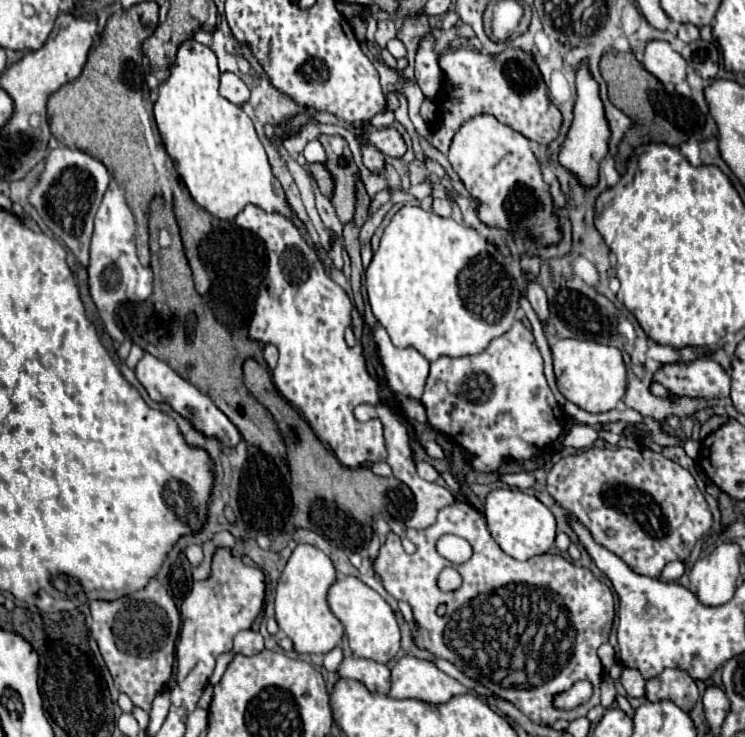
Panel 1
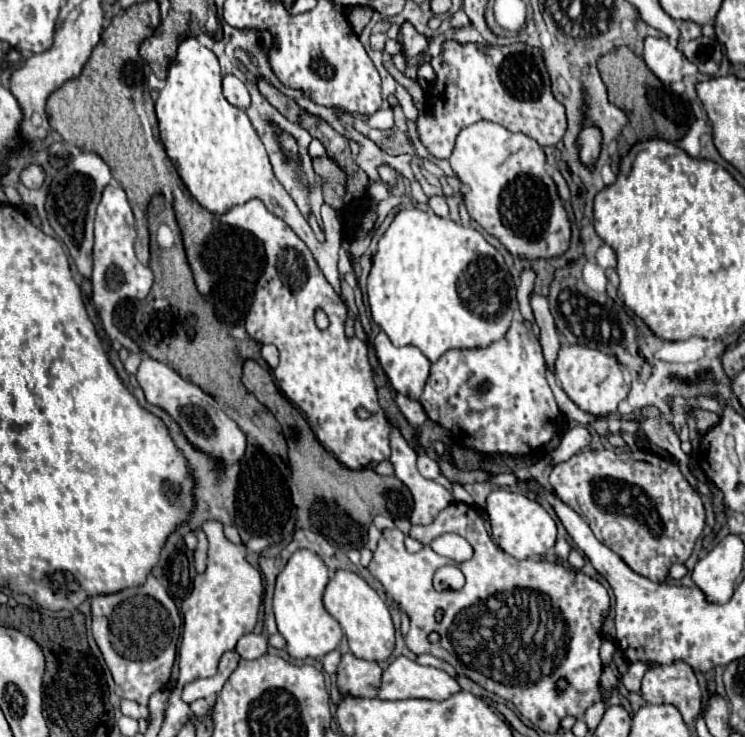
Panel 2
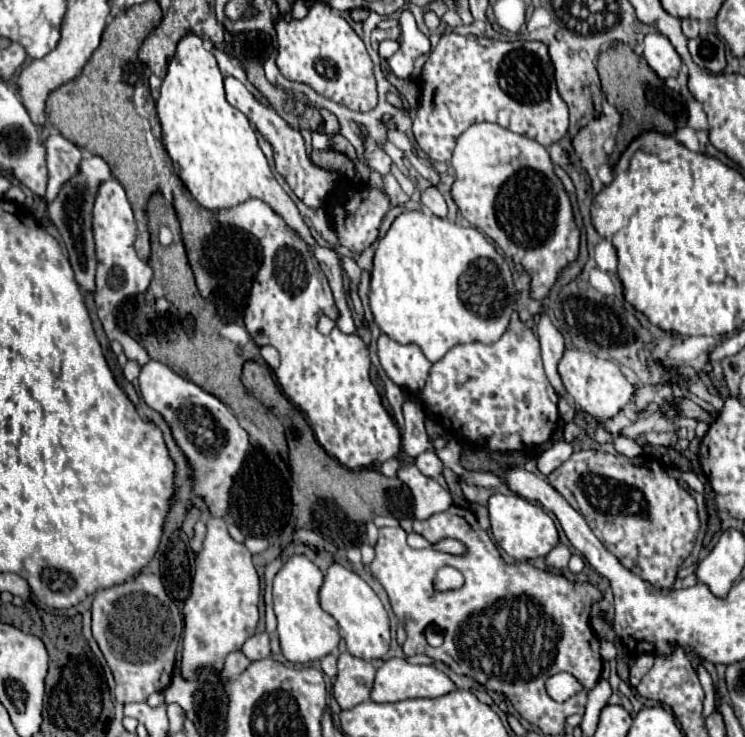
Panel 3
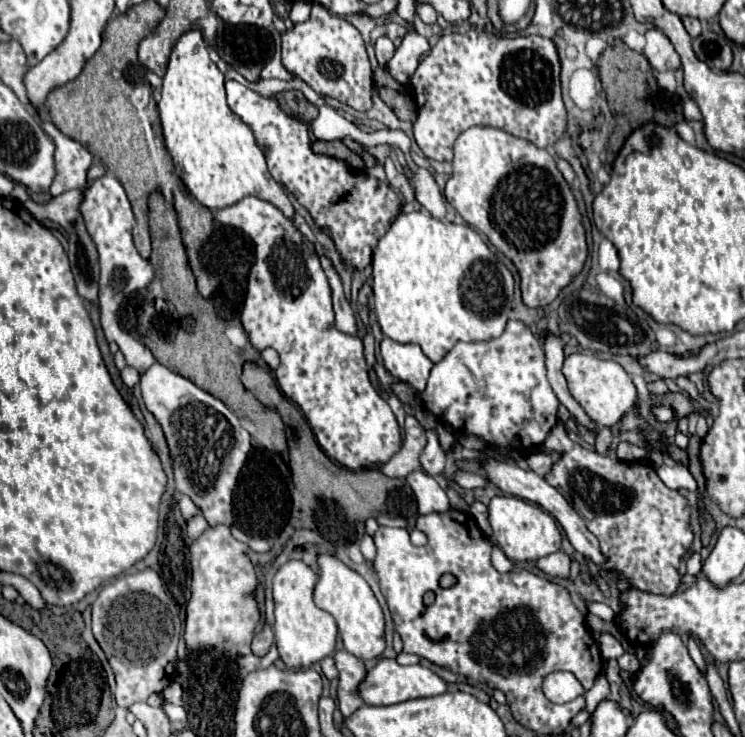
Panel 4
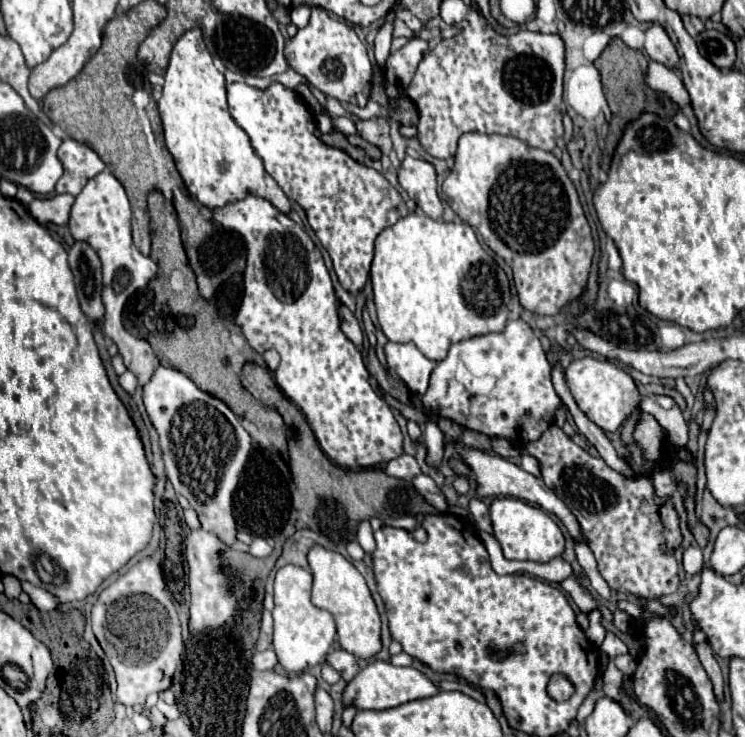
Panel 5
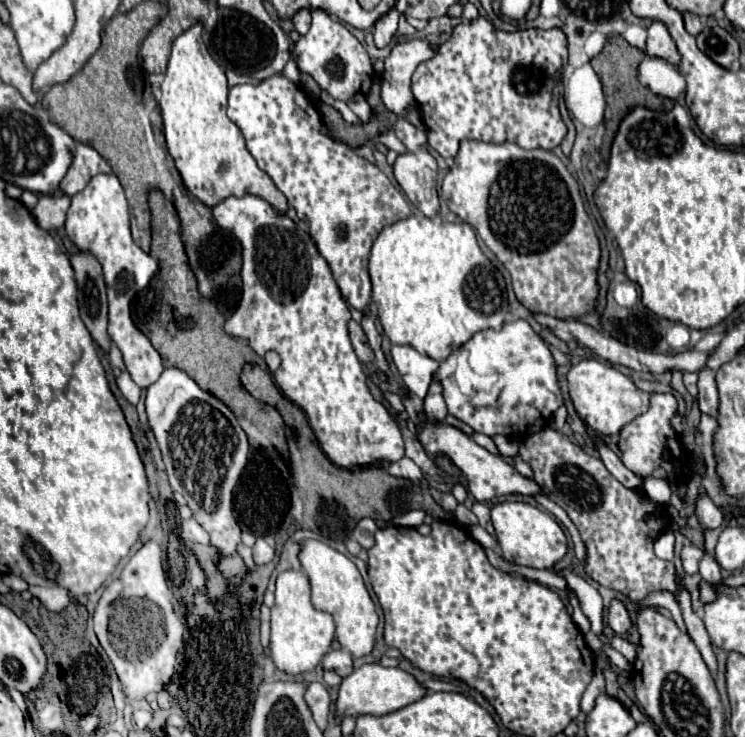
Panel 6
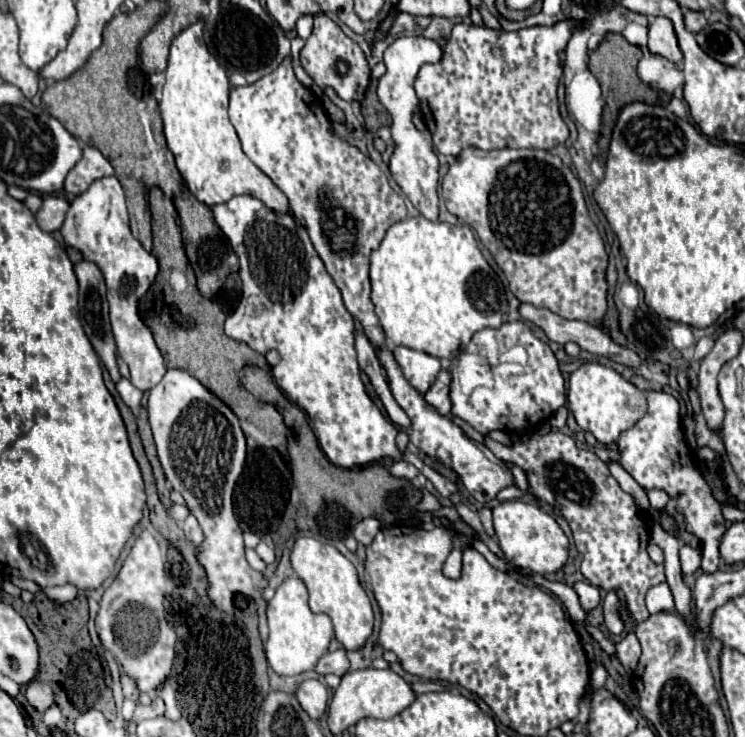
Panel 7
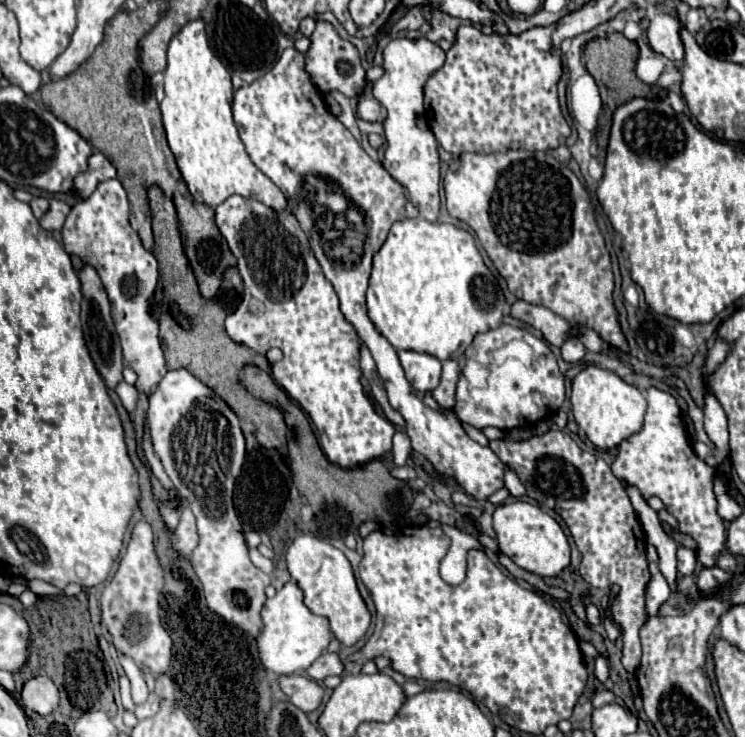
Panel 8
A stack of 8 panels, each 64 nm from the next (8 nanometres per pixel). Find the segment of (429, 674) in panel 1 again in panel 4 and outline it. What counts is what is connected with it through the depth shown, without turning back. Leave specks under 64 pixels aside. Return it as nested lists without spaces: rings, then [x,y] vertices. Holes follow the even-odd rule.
[[[378,660],[378,664],[374,668],[370,668],[364,676],[364,680],[358,684],[356,688],[358,696],[362,698],[364,704],[370,706],[392,706],[392,704],[400,704],[406,700],[414,700],[414,698],[424,698],[424,696],[438,696],[446,692],[446,682],[442,678],[438,678],[432,670],[422,668],[422,666],[400,666],[396,664],[396,660]]]

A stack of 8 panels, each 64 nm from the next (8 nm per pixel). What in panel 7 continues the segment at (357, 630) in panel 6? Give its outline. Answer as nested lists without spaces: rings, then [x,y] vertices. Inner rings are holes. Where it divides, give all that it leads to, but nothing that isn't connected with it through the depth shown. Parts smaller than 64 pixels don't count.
[[[300,536],[294,542],[294,548],[290,552],[290,564],[296,576],[306,584],[308,594],[310,594],[310,610],[312,612],[322,612],[332,618],[336,640],[346,648],[346,650],[356,650],[360,648],[366,638],[372,634],[372,624],[374,624],[374,614],[370,600],[360,586],[356,568],[352,562],[340,554],[330,544],[322,544],[310,536]]]

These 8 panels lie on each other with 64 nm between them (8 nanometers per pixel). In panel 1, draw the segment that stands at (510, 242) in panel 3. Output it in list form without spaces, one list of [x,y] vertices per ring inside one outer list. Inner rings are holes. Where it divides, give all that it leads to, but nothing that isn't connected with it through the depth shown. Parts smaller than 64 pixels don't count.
[[[476,116],[456,132],[448,160],[476,202],[476,214],[486,226],[506,230],[512,238],[532,238],[538,248],[548,248],[562,240],[550,186],[542,178],[540,160],[526,136],[500,124],[494,116]]]

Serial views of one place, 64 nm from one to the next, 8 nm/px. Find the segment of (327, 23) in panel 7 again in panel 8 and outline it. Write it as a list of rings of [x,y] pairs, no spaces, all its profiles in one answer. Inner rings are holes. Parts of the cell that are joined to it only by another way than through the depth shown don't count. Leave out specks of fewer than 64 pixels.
[[[316,22],[316,30],[312,32],[312,46],[310,50],[306,52],[306,68],[316,84],[316,88],[322,92],[322,94],[328,94],[332,90],[338,90],[342,92],[344,96],[352,98],[352,96],[360,96],[362,90],[364,90],[364,84],[366,84],[366,72],[360,64],[360,56],[358,56],[358,50],[342,40],[334,26],[328,24],[328,22]]]

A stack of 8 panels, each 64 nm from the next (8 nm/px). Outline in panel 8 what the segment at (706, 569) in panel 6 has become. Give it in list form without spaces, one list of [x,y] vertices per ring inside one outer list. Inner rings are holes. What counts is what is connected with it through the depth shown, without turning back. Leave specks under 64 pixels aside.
[[[650,388],[646,390],[646,400],[648,410],[644,428],[618,446],[612,472],[618,480],[626,482],[626,486],[638,488],[644,500],[658,496],[666,510],[678,520],[678,530],[694,538],[696,556],[702,566],[712,566],[726,548],[726,530],[716,512],[716,496],[712,490],[714,470],[694,452],[676,398],[658,388]]]

